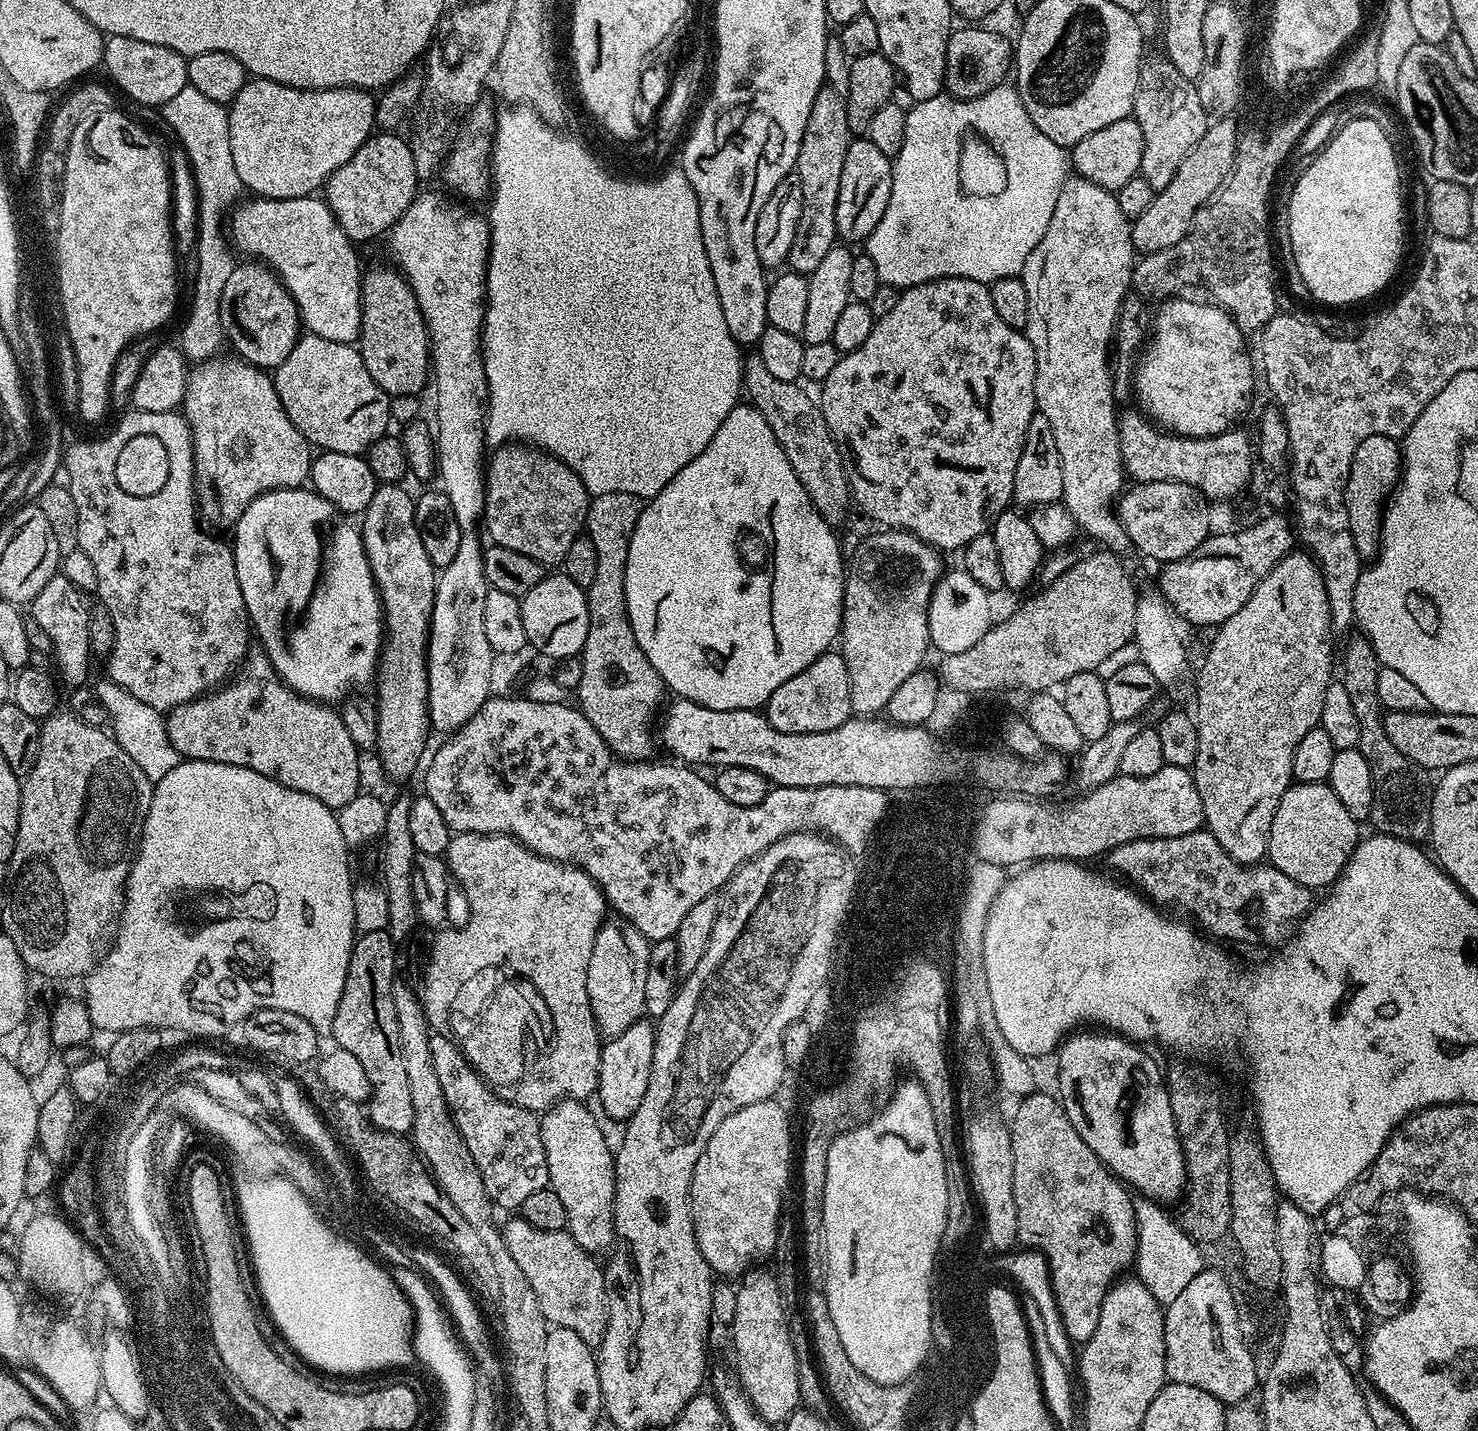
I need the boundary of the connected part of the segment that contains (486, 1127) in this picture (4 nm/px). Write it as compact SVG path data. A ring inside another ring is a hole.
M433 1034L428 1045L430 1062L434 1062L434 1074L438 1074L448 1110L464 1139L466 1150L470 1150L470 1158L474 1158L474 1166L478 1166L482 1174L482 1186L489 1200L497 1209L519 1210L530 1194L549 1187L540 1116L523 1103L511 1104L503 1100L500 1097L503 1095L493 1091L476 1073L453 1040Z

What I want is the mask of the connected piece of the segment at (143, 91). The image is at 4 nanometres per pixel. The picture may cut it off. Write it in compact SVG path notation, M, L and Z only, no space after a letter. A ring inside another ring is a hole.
M108 36L104 41L102 68L136 104L163 106L174 94L189 85L188 61L181 52L170 50L170 46L158 46L154 42L138 42L138 38Z

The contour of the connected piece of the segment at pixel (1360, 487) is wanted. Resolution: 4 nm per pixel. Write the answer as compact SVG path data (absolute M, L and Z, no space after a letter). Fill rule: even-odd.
M1371 436L1354 450L1350 478L1344 491L1346 514L1350 518L1350 534L1361 558L1372 558L1380 550L1380 531L1384 525L1384 509L1395 493L1402 471L1402 448L1393 437Z

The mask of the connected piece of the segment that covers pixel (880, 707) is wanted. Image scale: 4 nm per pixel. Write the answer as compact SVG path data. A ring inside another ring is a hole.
M876 530L873 536L868 536L856 548L856 553L850 556L846 564L846 579L844 581L844 622L838 637L838 648L844 657L846 666L848 667L848 677L850 678L850 702L852 703L852 711L857 717L872 718L877 714L883 713L890 698L894 692L898 690L898 686L910 678L912 674L922 668L925 663L924 655L930 652L930 626L928 625L928 603L932 597L932 588L942 575L942 567L940 568L941 553L933 548L931 544L922 542L912 532L902 532L899 530Z

